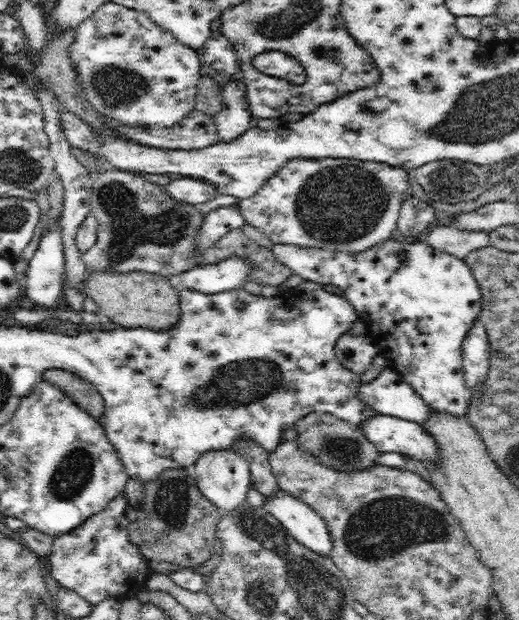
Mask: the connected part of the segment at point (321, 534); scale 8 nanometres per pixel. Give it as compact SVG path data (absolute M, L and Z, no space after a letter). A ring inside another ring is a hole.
M285 491L265 498L265 511L273 514L301 546L330 557L333 545L329 529L325 520L312 507Z

